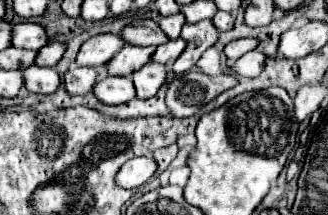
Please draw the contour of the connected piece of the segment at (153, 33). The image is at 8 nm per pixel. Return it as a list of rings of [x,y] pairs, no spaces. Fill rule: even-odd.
[[[138,19],[130,25],[126,25],[118,35],[130,45],[154,45],[154,47],[158,47],[158,45],[168,41],[166,35],[162,35],[162,29],[158,27],[158,23],[152,19]]]

